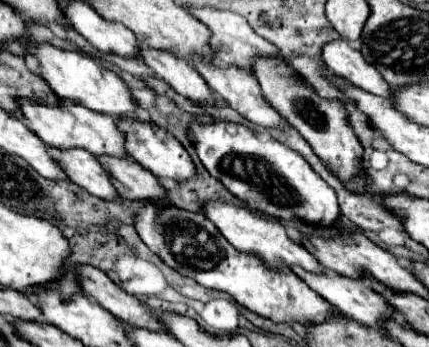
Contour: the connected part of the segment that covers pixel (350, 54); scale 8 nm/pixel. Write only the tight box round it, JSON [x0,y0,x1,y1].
[321,39,391,97]

